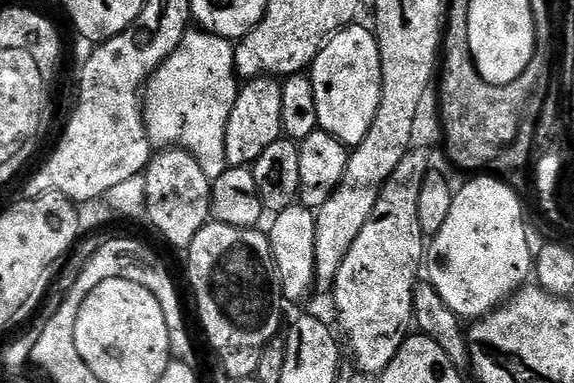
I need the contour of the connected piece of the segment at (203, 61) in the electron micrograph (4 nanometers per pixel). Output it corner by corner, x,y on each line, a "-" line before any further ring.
203,30
193,31
186,31
181,45
161,64
159,71
143,90
145,132
149,135
150,145
158,149
176,146
191,153
199,162
199,166
203,166
203,174
207,174
207,178
212,182
219,178
217,172
225,172
221,169
221,151
224,150
227,137
228,118
239,91
237,63
233,57
235,48
230,41
222,39
221,36
211,36

